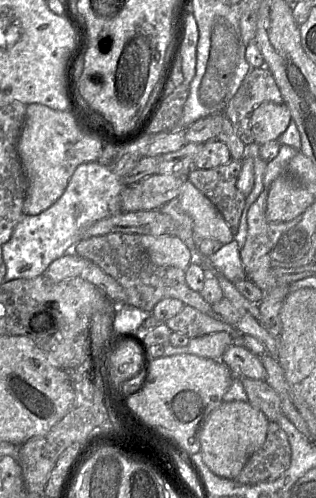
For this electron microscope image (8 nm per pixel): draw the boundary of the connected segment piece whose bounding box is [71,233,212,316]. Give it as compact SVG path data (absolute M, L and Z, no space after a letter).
M111 233L80 240L71 252L86 258L111 276L124 290L126 305L151 312L155 305L166 298L180 300L185 306L212 316L211 305L188 287L185 270L173 266L158 266L152 262L147 252L139 245L138 237L142 234Z

